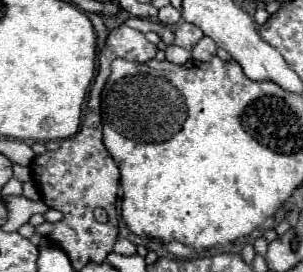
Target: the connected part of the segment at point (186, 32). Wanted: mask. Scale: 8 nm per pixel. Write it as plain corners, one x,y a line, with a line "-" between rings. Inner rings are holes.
179,23
175,27
175,45
183,47
183,49
193,49
193,45
203,37
201,29
191,25
191,23

